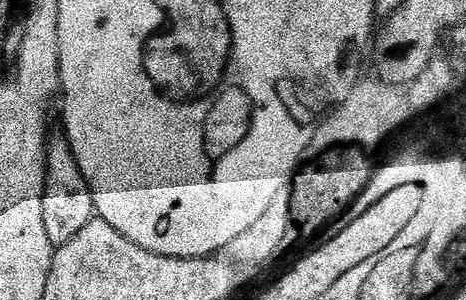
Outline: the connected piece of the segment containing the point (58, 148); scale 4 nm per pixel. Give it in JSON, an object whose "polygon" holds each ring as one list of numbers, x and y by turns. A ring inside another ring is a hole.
{"polygon":[[52,136,47,142,47,170,45,171,45,187,41,199,41,216,45,222,45,232,49,234,49,243,56,247,69,243,85,223,96,216,95,204,91,188,81,175,77,159,71,150,66,136]]}

